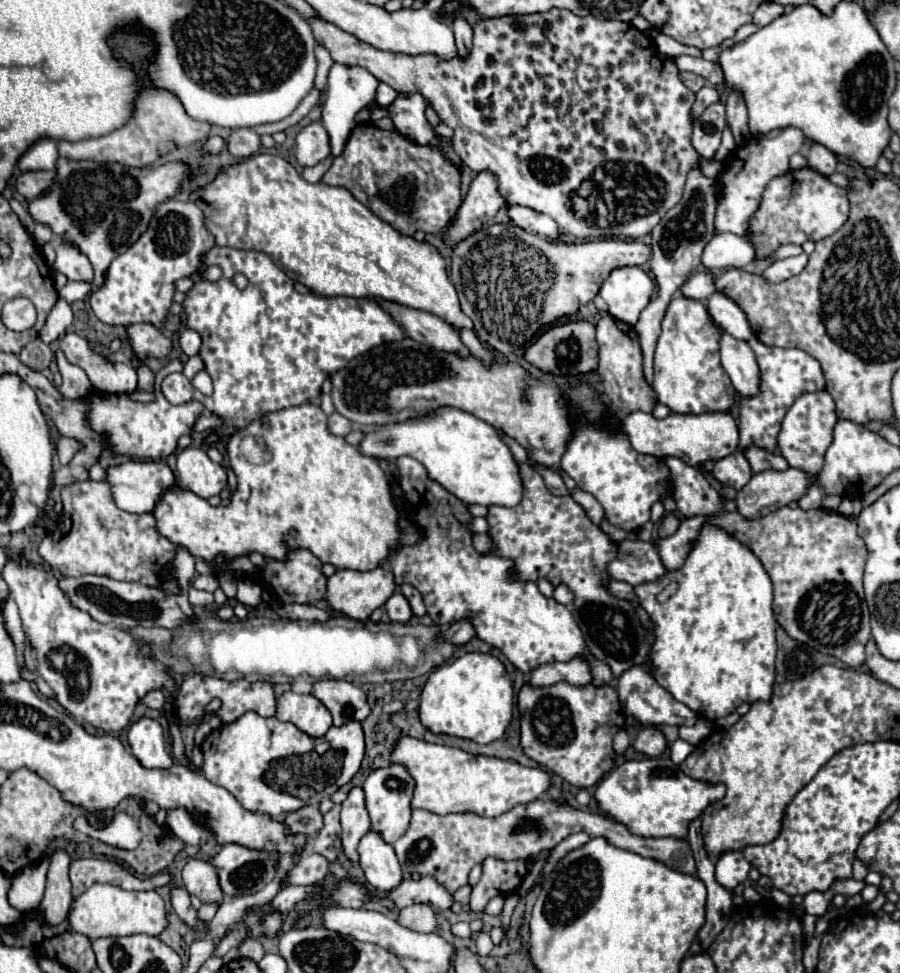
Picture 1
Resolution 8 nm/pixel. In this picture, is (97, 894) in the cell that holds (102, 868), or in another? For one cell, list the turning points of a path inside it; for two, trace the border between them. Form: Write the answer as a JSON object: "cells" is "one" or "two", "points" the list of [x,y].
{"cells":"two","points":[[73,900],[80,897],[82,893],[85,893],[91,887],[91,884],[96,883],[115,885],[126,891],[156,890]]}

